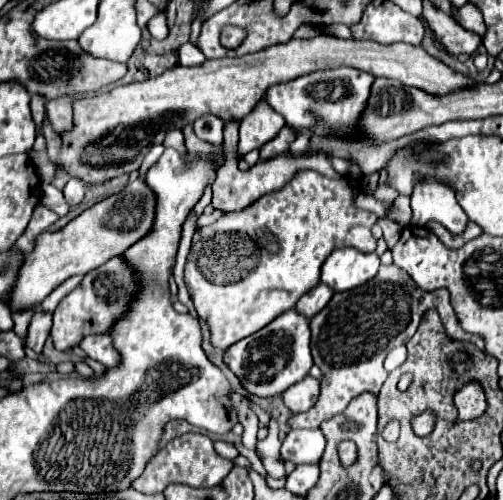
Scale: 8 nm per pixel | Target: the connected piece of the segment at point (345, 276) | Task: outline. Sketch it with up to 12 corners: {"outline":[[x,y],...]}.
{"outline":[[338,248],[322,266],[334,292],[352,290],[378,274],[376,252]]}

